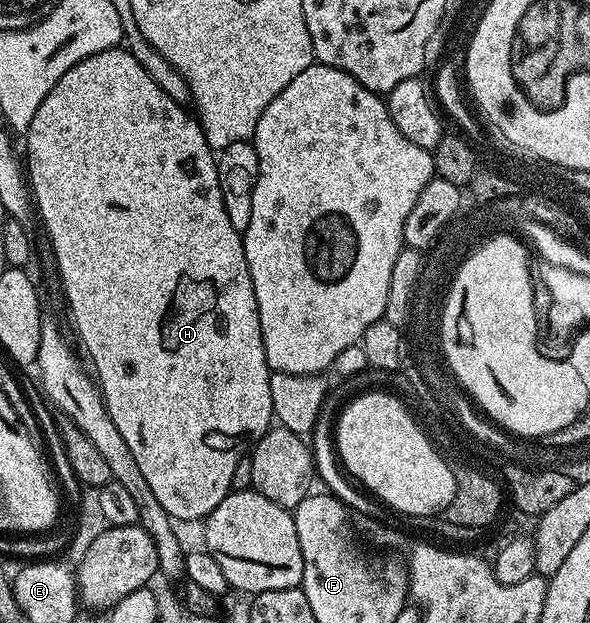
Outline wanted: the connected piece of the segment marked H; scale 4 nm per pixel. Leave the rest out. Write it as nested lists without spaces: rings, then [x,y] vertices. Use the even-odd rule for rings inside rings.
[[[125,49],[102,51],[93,57],[85,57],[85,61],[73,65],[73,69],[69,69],[69,73],[65,73],[65,77],[61,77],[61,81],[57,81],[57,85],[53,85],[53,89],[49,89],[49,97],[45,97],[45,101],[41,101],[41,109],[37,109],[37,113],[33,117],[33,125],[29,125],[29,129],[25,132],[25,139],[27,139],[25,172],[31,186],[31,197],[35,200],[38,222],[41,227],[43,223],[44,229],[47,230],[51,251],[55,254],[55,267],[59,270],[59,283],[63,286],[63,295],[67,298],[67,307],[71,310],[75,331],[79,334],[84,349],[87,350],[86,358],[89,363],[89,358],[91,358],[90,366],[93,368],[94,378],[97,380],[99,390],[103,392],[103,400],[107,406],[109,417],[113,421],[113,425],[117,425],[117,433],[121,433],[121,437],[125,437],[125,445],[129,445],[129,450],[133,453],[133,461],[137,461],[137,465],[141,468],[141,474],[145,476],[145,481],[149,481],[149,489],[153,489],[153,497],[157,497],[157,501],[161,501],[161,509],[165,509],[165,513],[175,521],[180,521],[179,519],[203,521],[213,513],[213,509],[217,509],[217,505],[221,505],[224,497],[231,494],[233,471],[237,467],[237,463],[248,454],[248,445],[254,444],[255,440],[260,439],[273,426],[273,397],[269,397],[269,377],[272,370],[265,361],[265,345],[261,341],[261,317],[257,317],[257,297],[253,293],[253,281],[249,277],[249,265],[245,261],[243,237],[241,232],[233,229],[233,224],[229,221],[229,213],[225,213],[225,201],[221,201],[221,185],[215,164],[216,152],[212,151],[211,146],[207,144],[207,138],[202,127],[199,126],[198,118],[191,116],[190,119],[183,111],[186,111],[184,104],[173,101],[173,97],[169,97],[169,93],[165,93],[165,89],[161,89],[161,85],[157,85],[157,81],[153,81],[153,77],[149,77],[149,73],[145,73],[145,69],[141,69],[141,61],[137,61],[137,57],[133,57]]]

